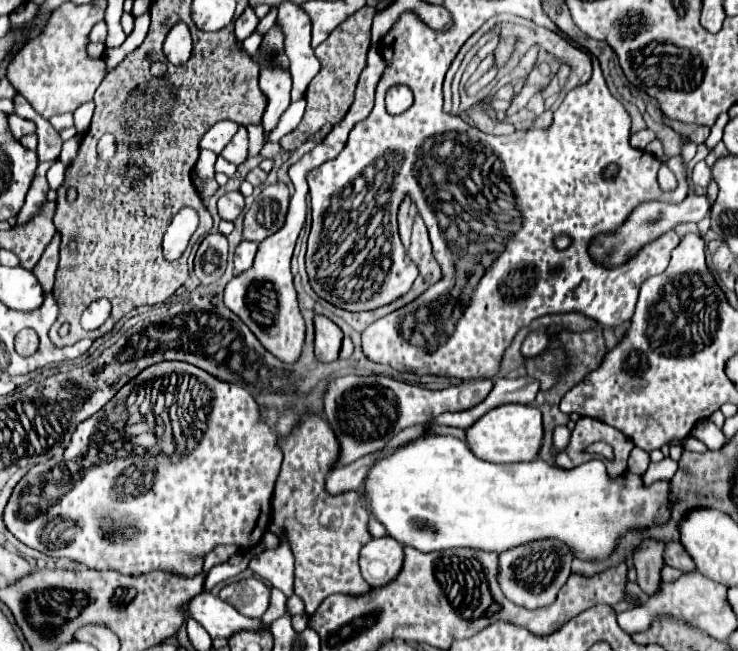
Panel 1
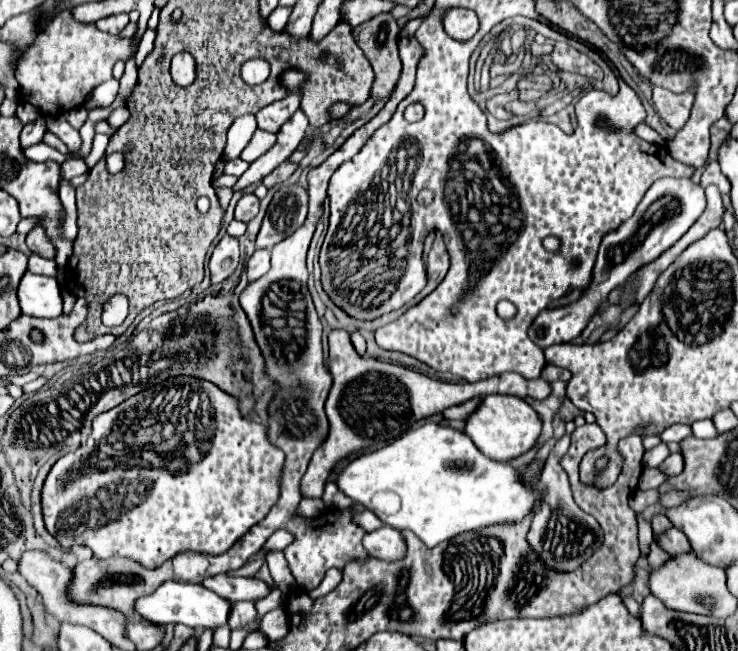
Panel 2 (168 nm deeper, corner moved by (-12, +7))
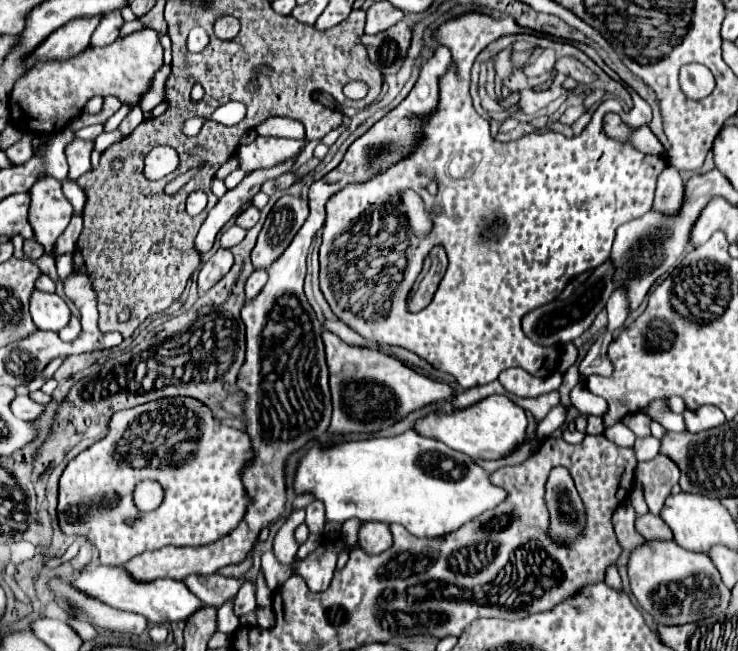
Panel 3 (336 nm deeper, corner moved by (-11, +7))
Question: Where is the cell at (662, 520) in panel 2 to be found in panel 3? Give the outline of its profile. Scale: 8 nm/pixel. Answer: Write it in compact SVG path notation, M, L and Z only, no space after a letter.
M657 454L653 460L637 464L635 478L643 486L649 512L659 514L665 498L671 494L671 488L679 480L679 468L671 458Z

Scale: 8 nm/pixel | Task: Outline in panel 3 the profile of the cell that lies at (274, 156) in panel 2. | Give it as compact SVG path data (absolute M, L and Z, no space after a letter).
M287 160L287 164L279 164L279 168L267 168L263 172L251 172L245 176L245 180L235 188L229 190L219 202L217 206L209 212L207 220L203 222L197 238L195 238L195 250L199 254L205 254L211 250L215 236L219 234L219 230L233 218L237 216L245 204L251 202L251 198L259 192L259 184L267 178L275 178L283 172L287 172L291 166L295 164L295 160Z

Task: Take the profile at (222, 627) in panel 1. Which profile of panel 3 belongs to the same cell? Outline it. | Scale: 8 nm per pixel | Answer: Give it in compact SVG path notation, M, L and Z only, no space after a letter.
M95 566L91 570L81 570L79 576L71 582L75 590L81 594L87 594L89 598L95 598L99 602L105 602L117 610L135 612L145 616L151 622L175 622L175 620L187 620L191 612L201 608L203 604L197 600L197 596L191 596L185 584L171 578L151 580L151 582L137 582L125 568L113 568L113 566Z

